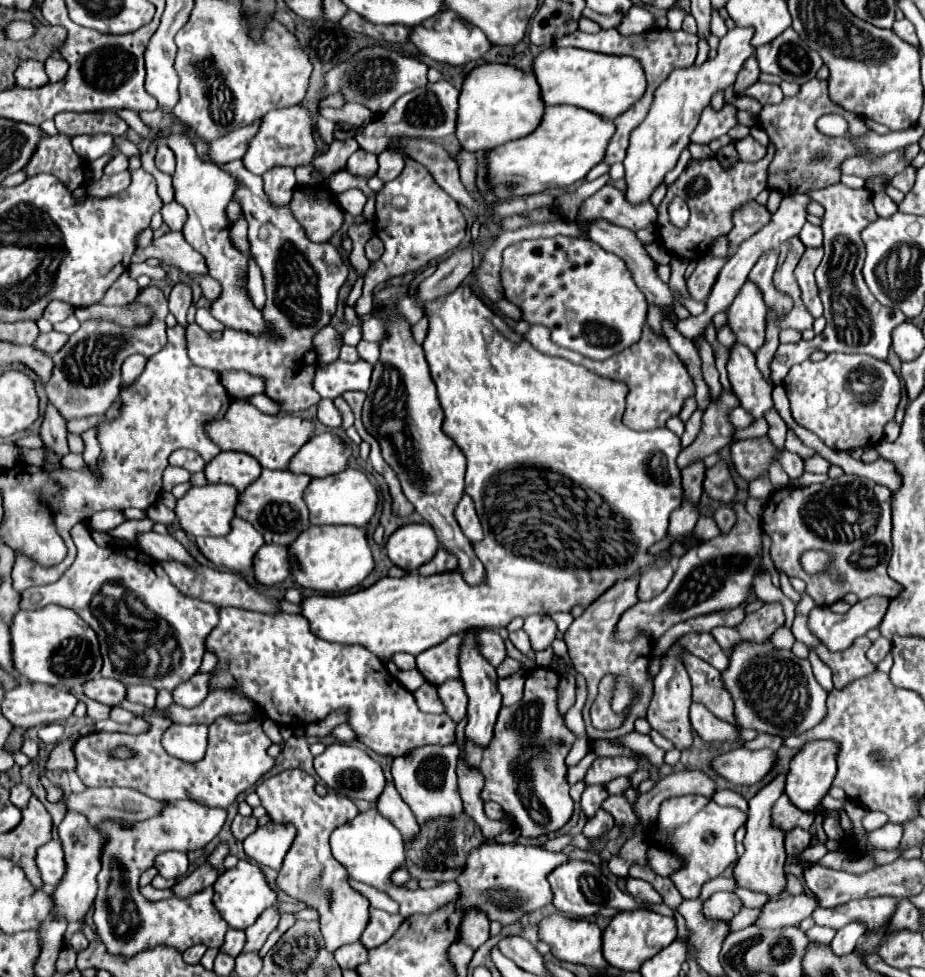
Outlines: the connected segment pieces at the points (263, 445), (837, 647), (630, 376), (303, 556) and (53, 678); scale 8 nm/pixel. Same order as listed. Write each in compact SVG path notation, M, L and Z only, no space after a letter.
M233 400L225 418L213 424L207 424L209 438L223 450L239 450L253 456L263 468L269 470L287 470L291 458L299 448L313 436L315 424L311 420L293 416L293 414L263 414L245 400Z
M873 596L851 606L847 614L835 614L827 606L815 606L809 614L809 628L831 652L841 652L847 650L855 638L877 628L881 616L885 616L887 604L889 598Z
M537 324L531 326L531 330L525 334L525 338L541 352L551 354L551 356L561 356L567 358L575 364L583 364L587 370L599 374L599 376L607 376L613 380L621 380L629 386L629 396L627 396L627 410L623 414L623 422L633 428L633 430L653 430L653 428L663 428L665 422L671 416L677 416L683 408L683 402L691 396L695 396L695 382L689 374L689 370L685 368L685 364L681 362L681 358L671 350L669 342L665 336L659 336L651 330L649 324L645 324L643 328L643 336L639 342L635 342L633 346L625 348L625 352L619 352L617 356L611 356L609 360L597 362L591 360L583 354L577 354L573 350L561 348L551 340L551 330Z
M313 526L301 532L289 546L289 554L295 554L295 564L291 568L295 582L315 592L347 592L359 586L375 566L367 532L357 526Z
M49 604L41 610L21 610L11 622L13 660L21 676L31 682L43 682L61 688L81 688L87 680L99 676L103 658L93 628L73 610Z

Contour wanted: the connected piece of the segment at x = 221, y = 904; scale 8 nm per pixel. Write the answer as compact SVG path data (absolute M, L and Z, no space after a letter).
M239 860L239 866L235 868L229 868L225 870L217 882L215 882L215 898L213 902L217 904L217 910L219 914L223 916L223 920L231 926L231 928L249 928L263 910L267 910L269 906L273 906L277 902L277 894L275 890L269 888L265 876L263 876L263 870L253 864L253 862L247 862L247 860Z

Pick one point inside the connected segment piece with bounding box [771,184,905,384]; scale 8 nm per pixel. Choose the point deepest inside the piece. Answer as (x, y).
(856, 322)

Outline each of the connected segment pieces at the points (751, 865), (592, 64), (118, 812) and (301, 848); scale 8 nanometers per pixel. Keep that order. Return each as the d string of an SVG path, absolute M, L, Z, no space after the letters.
M779 774L773 778L773 782L769 782L767 786L763 786L751 800L749 800L749 818L747 818L747 836L745 836L745 854L739 858L733 878L739 882L741 888L749 888L755 892L763 892L769 898L783 894L787 878L783 872L785 866L785 848L783 848L783 838L785 832L781 828L773 826L771 820L771 808L777 802L777 798L785 792L785 774Z
M547 48L535 58L533 70L547 106L571 104L611 120L629 110L647 88L643 66L633 56L613 56L577 48Z
M85 788L79 794L63 798L67 810L87 816L91 826L105 818L145 820L161 810L161 802L133 788Z
M299 768L283 770L281 774L267 778L257 786L255 792L259 794L261 806L267 810L273 822L291 822L295 828L299 828L297 838L287 852L283 868L277 876L277 886L291 898L297 898L299 902L305 902L309 908L319 912L321 932L329 952L335 952L343 944L357 942L369 922L369 900L347 884L345 868L341 868L341 864L337 864L329 852L331 832L337 826L353 820L353 816L359 812L357 806L349 798L337 796L333 792L321 798L315 792L315 778Z

